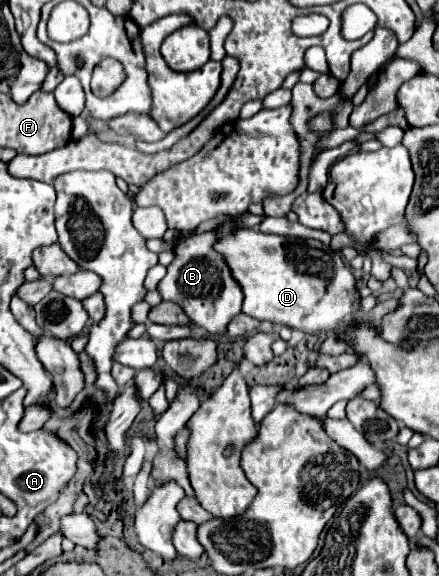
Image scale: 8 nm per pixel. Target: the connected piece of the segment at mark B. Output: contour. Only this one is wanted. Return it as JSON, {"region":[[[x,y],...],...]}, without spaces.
{"region":[[[238,223],[220,225],[206,233],[198,233],[198,235],[190,233],[188,237],[182,237],[174,247],[174,261],[168,265],[166,277],[158,283],[158,291],[164,301],[172,301],[180,305],[194,325],[200,325],[210,333],[226,331],[226,325],[240,313],[242,307],[240,285],[232,277],[230,267],[224,263],[224,257],[212,247],[220,239],[220,231],[224,227],[232,231],[238,229],[240,225]]]}

